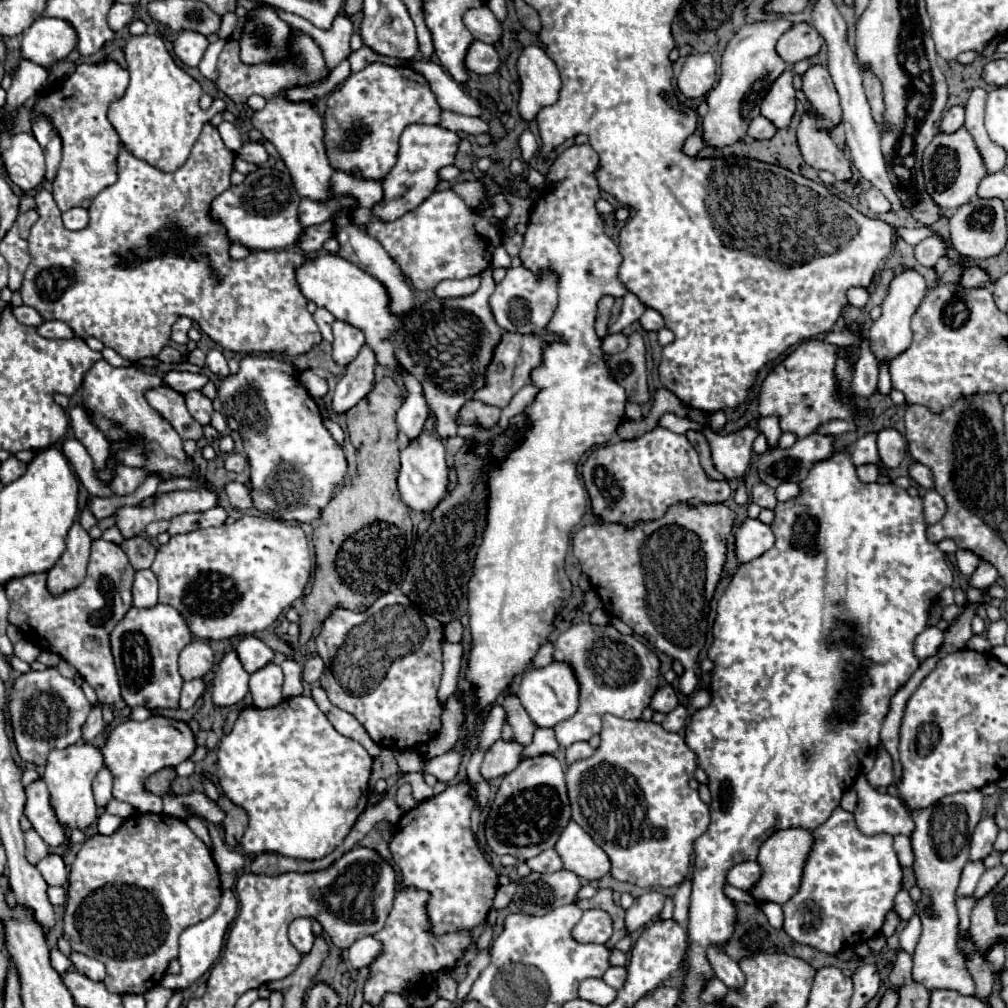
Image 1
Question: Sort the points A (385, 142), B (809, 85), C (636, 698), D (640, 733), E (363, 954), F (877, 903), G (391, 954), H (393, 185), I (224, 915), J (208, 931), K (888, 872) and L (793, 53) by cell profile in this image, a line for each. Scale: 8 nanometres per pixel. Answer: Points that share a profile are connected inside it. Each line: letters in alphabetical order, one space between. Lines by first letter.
A
B
C
D
E
F K
G
H
I J
L

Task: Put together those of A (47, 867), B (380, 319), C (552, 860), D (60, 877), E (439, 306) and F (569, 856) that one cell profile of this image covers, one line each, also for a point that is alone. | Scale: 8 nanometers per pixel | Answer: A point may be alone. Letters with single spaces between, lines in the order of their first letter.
A D
B E
C
F

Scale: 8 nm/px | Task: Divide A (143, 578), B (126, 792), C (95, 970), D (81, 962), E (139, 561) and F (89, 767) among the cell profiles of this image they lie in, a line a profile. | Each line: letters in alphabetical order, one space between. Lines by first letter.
A
B
C D
E
F

